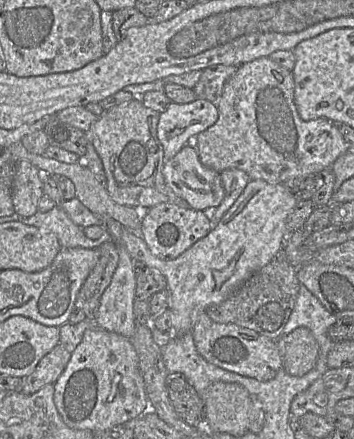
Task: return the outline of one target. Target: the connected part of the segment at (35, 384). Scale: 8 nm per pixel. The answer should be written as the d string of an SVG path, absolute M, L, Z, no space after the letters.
M61 343L46 354L28 376L21 378L18 391L31 395L47 384L54 384L65 370L71 358L71 352Z

